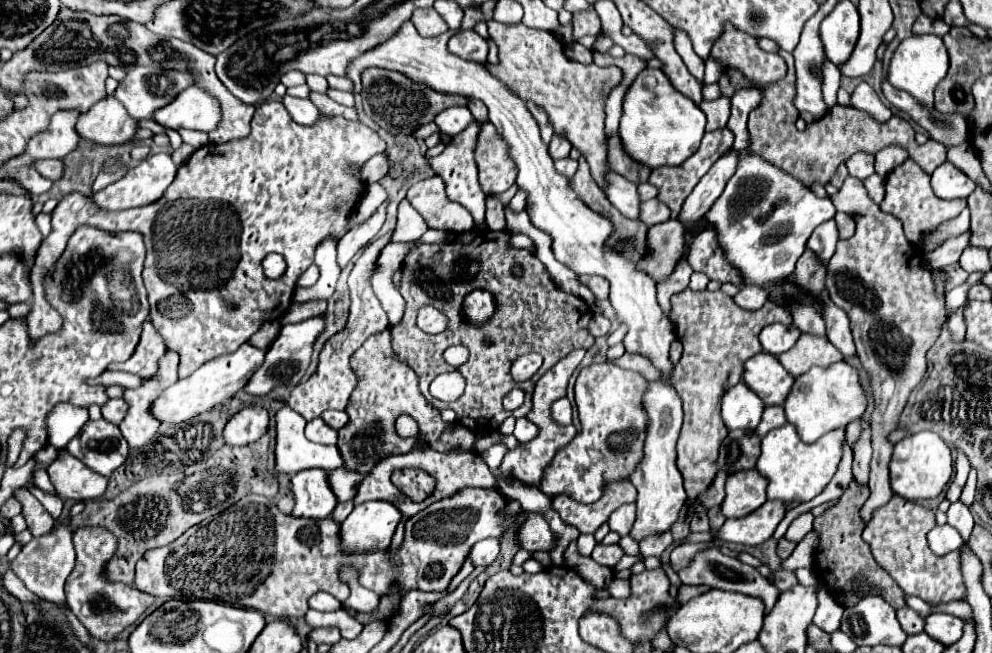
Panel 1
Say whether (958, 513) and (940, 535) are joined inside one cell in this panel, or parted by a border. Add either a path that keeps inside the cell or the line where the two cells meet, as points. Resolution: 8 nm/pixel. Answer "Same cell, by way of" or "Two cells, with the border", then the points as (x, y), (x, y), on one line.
Two cells, with the border (946, 523), (950, 524), (951, 526), (953, 526), (953, 528), (956, 528), (959, 531), (959, 534), (961, 534), (961, 536), (963, 537), (964, 543)

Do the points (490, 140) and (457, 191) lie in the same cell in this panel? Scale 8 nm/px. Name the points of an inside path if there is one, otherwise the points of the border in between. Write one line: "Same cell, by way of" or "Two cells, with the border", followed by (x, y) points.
Two cells, with the border (482, 123), (480, 137), (478, 137), (475, 150), (475, 160), (478, 168), (478, 181), (486, 195)

